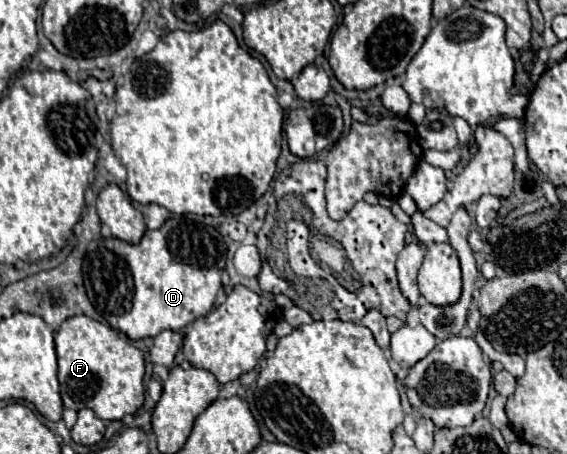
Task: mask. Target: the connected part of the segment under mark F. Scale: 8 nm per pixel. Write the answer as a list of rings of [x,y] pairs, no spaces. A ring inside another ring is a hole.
[[[75,315],[57,329],[55,349],[65,407],[75,411],[87,407],[103,421],[123,419],[123,415],[141,409],[145,399],[143,351],[118,331],[87,315]]]

